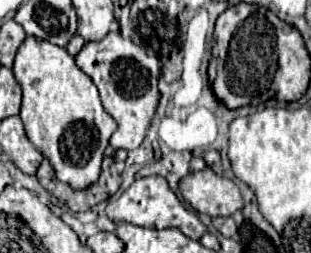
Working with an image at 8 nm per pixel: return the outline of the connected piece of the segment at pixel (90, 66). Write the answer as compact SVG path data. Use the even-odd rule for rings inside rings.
M110 32L106 38L98 42L88 42L82 52L76 56L76 64L92 78L96 84L102 104L110 116L114 116L118 128L110 138L110 146L114 150L134 150L142 144L146 130L152 122L152 116L158 106L158 76L160 62L154 56L148 56L140 46L132 40L120 36L120 32Z

